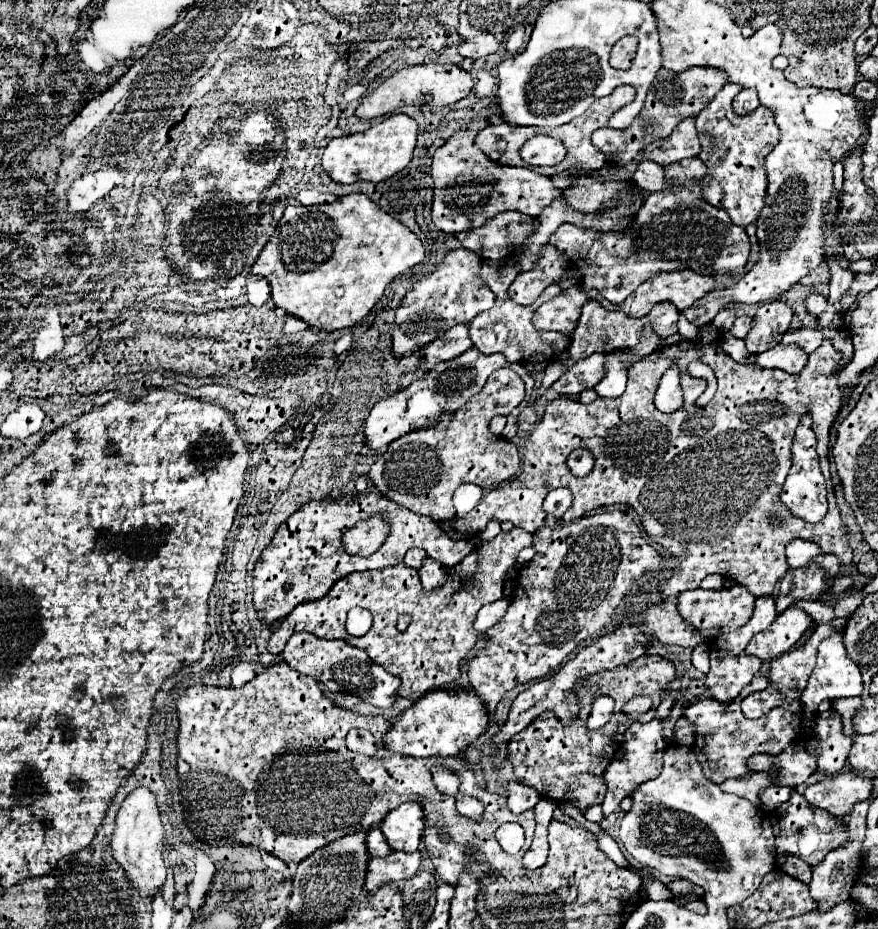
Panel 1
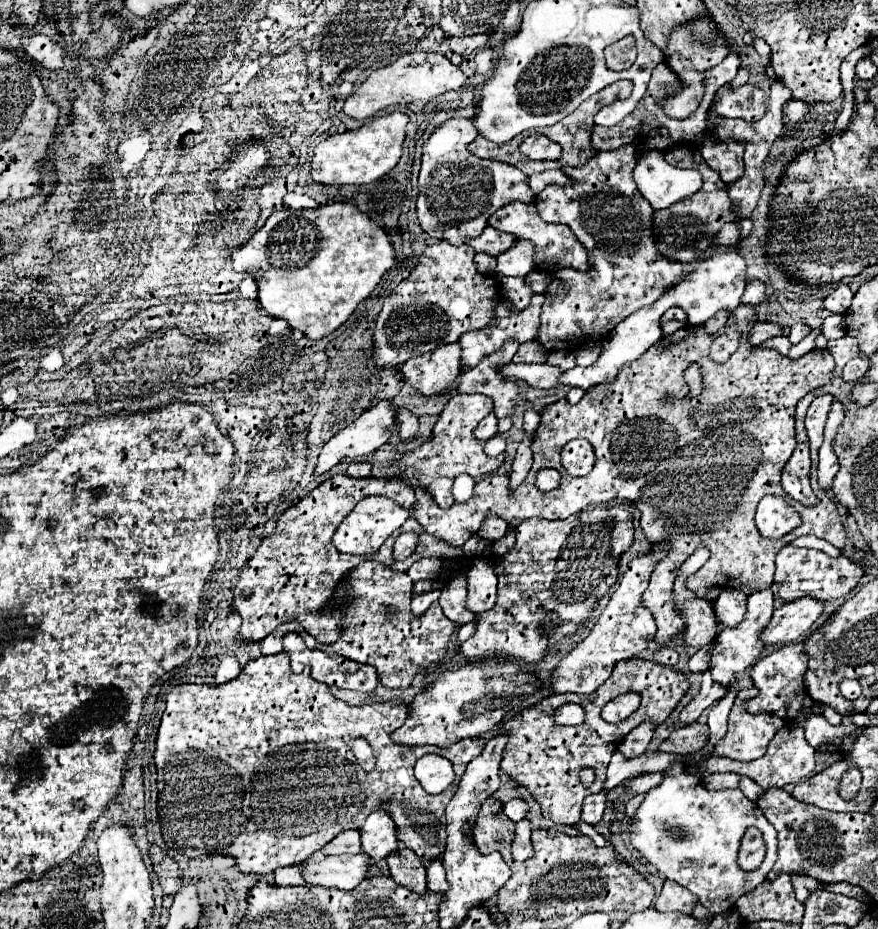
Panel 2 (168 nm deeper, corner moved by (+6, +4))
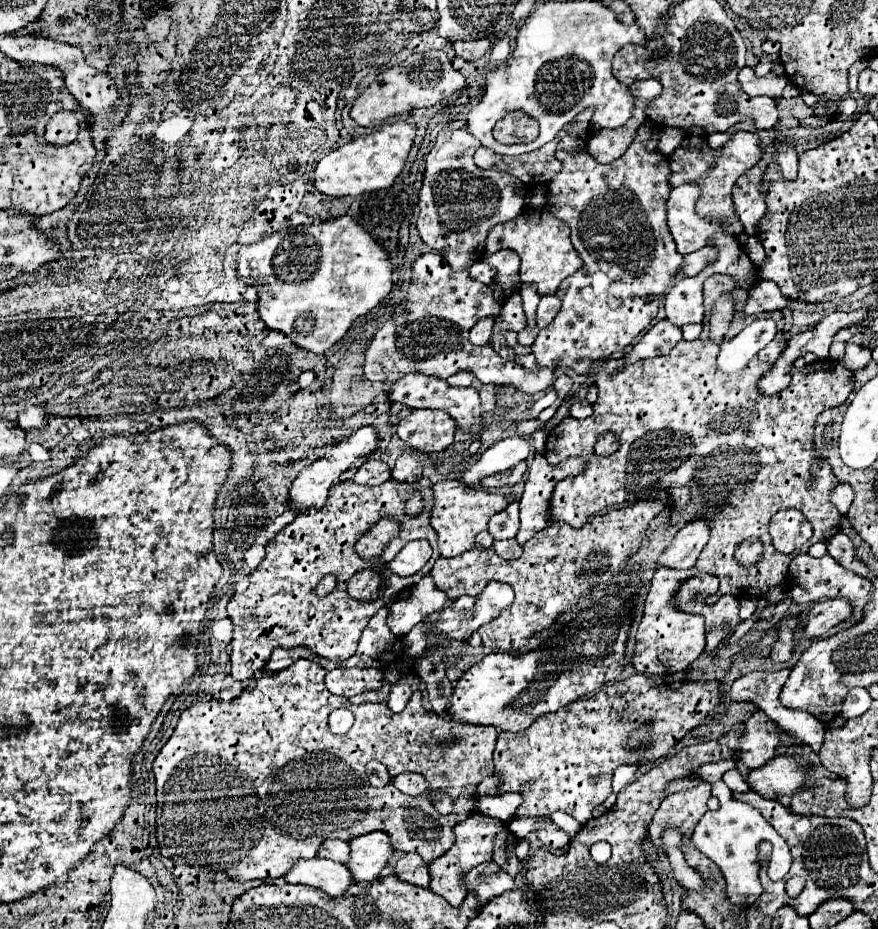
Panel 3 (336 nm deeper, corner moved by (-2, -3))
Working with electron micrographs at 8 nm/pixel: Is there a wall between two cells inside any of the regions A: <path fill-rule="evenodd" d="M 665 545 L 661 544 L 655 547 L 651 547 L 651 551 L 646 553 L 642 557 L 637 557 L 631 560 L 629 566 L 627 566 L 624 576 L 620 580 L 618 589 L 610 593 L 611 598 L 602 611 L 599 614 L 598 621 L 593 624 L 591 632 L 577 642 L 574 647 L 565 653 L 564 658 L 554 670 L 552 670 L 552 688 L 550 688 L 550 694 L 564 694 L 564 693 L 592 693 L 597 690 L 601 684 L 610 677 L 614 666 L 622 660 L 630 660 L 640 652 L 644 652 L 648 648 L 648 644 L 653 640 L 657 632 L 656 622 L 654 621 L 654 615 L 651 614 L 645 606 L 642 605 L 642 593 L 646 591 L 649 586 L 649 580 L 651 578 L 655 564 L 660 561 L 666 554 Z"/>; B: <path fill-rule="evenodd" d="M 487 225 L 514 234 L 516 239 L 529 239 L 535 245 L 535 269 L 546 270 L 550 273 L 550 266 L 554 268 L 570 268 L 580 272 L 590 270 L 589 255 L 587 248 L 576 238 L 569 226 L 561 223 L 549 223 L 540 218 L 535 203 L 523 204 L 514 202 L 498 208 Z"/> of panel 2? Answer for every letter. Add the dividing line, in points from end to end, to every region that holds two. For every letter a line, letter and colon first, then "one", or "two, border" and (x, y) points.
A: one
B: one

